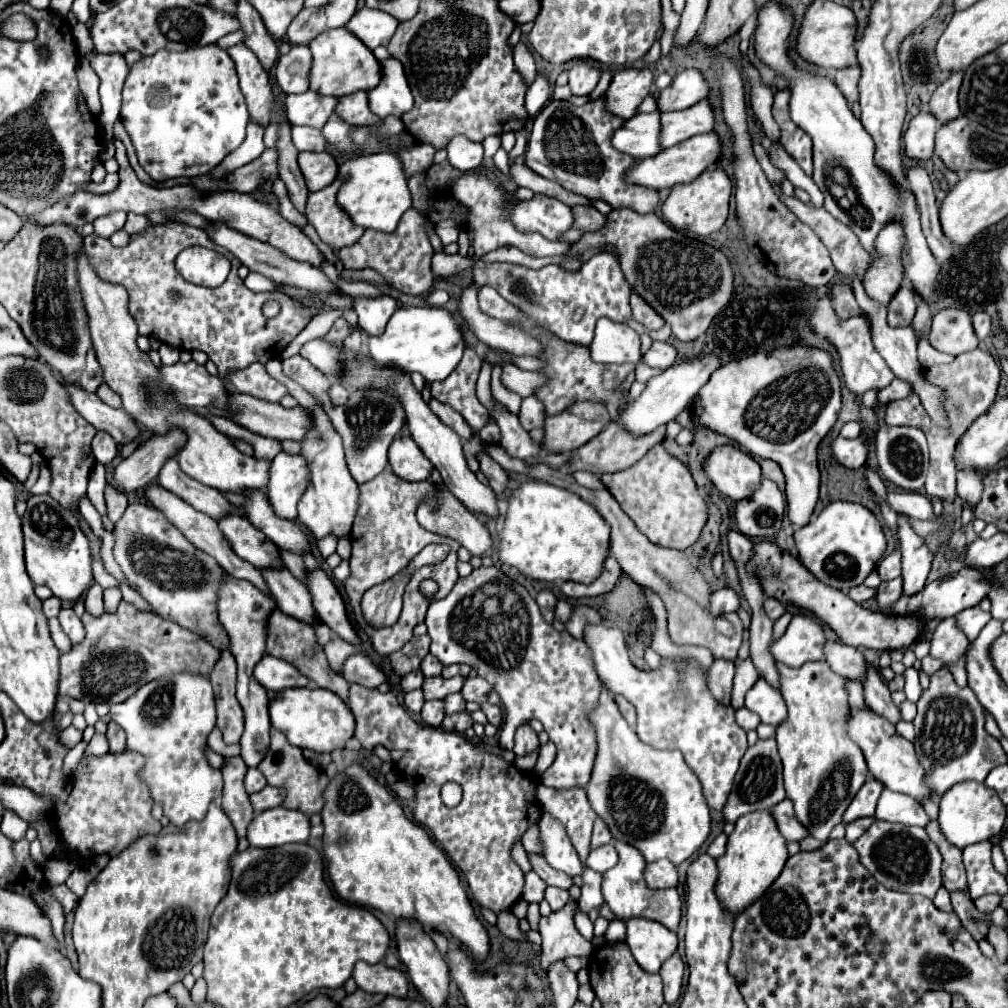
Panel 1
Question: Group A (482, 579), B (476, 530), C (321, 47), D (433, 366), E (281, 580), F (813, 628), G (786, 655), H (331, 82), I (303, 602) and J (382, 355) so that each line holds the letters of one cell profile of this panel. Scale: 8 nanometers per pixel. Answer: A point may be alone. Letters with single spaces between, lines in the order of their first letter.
A
B
C H
D J
E I
F G

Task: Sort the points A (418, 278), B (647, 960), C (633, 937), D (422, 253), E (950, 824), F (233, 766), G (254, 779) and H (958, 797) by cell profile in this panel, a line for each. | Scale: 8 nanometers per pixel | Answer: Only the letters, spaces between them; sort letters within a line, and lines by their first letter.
A D
B C
E H
F
G

